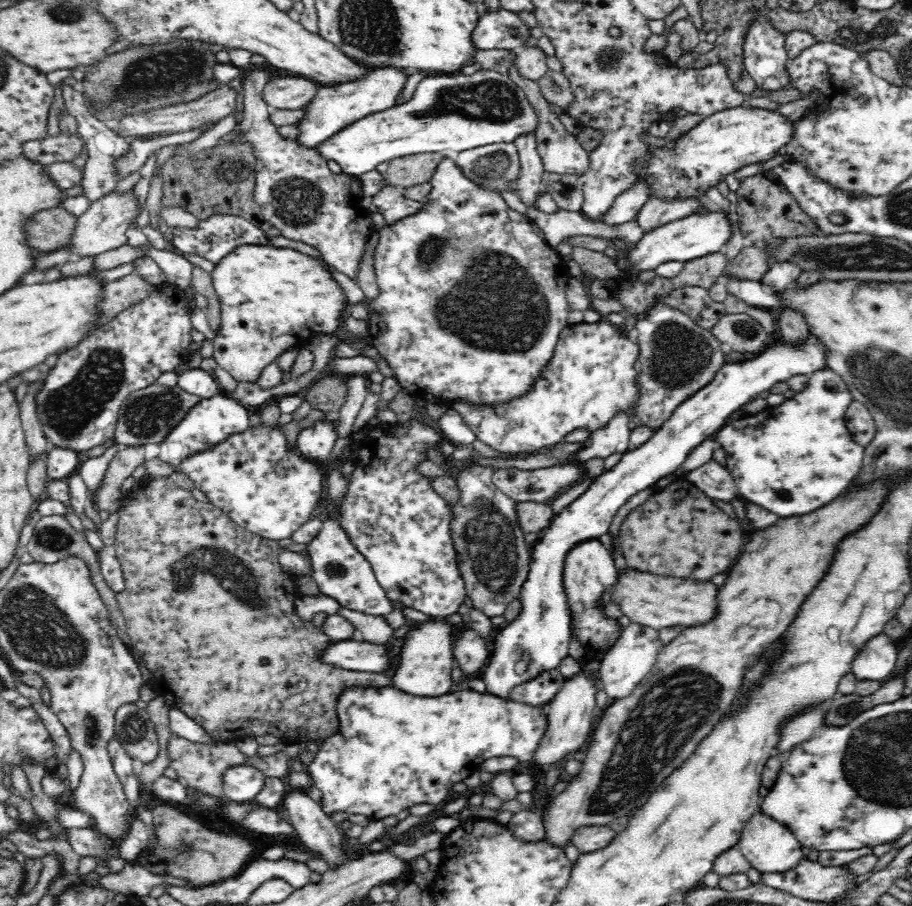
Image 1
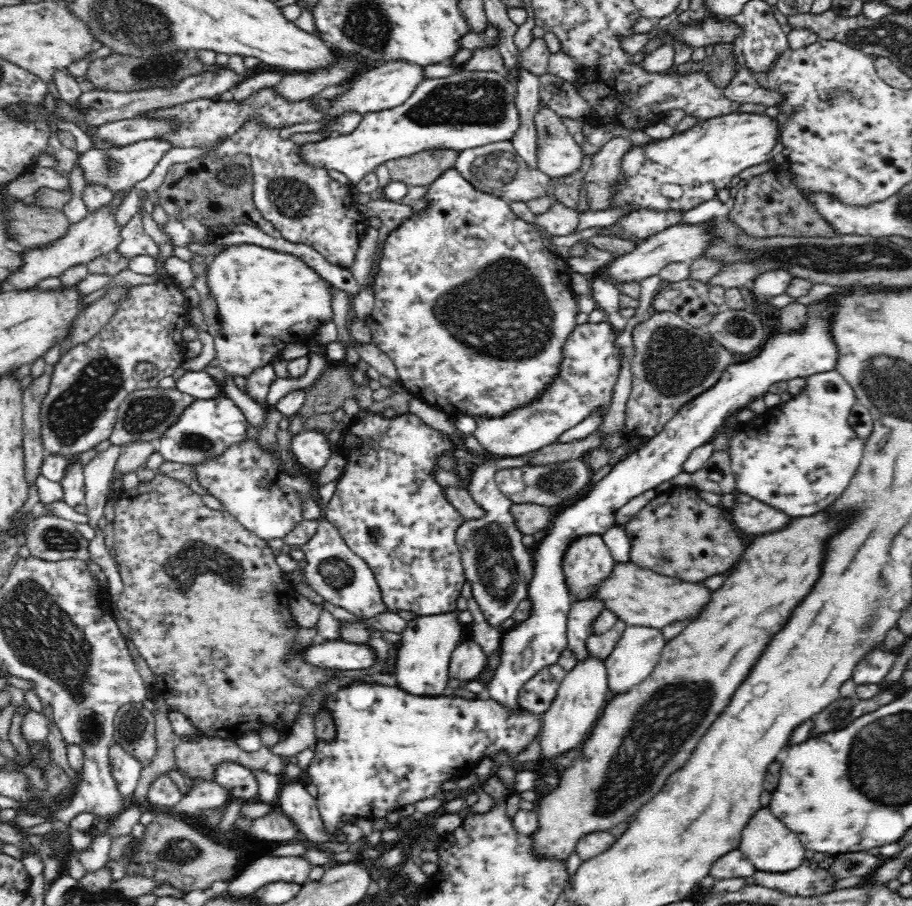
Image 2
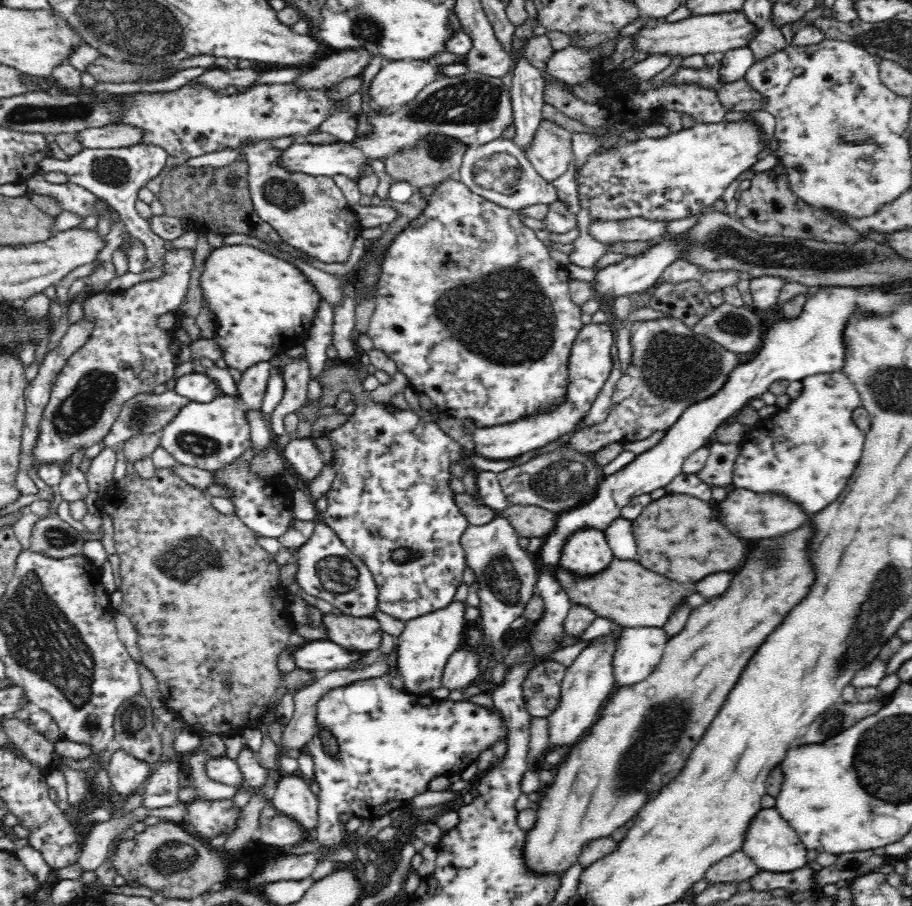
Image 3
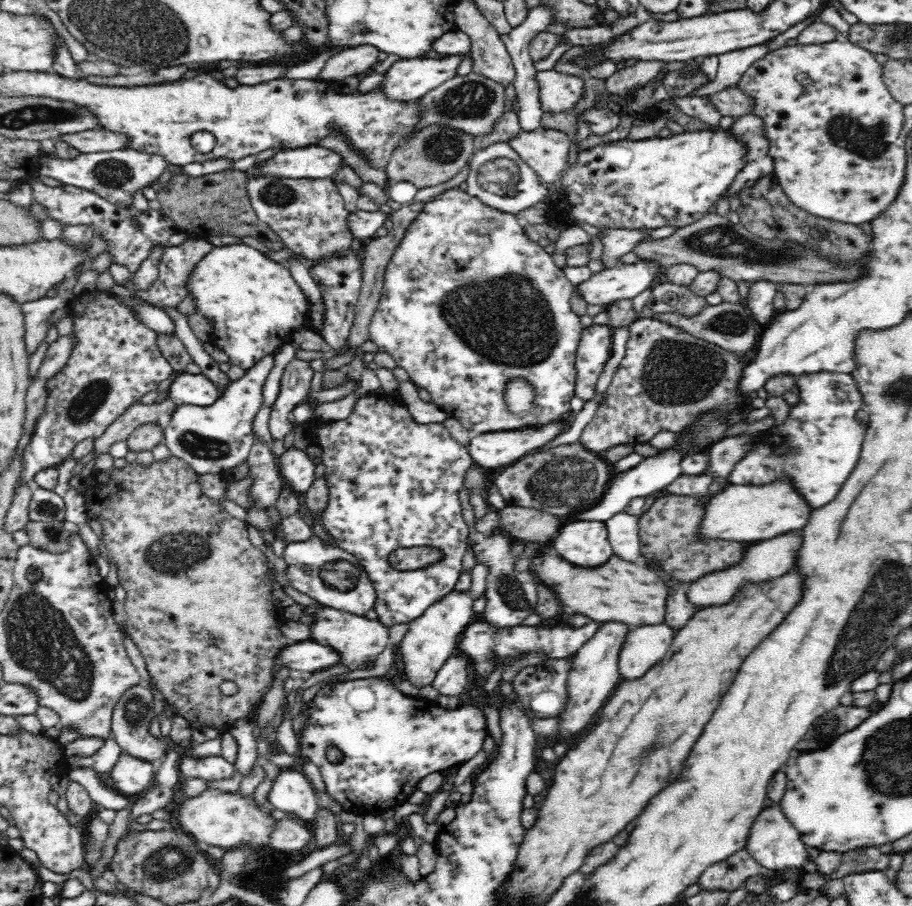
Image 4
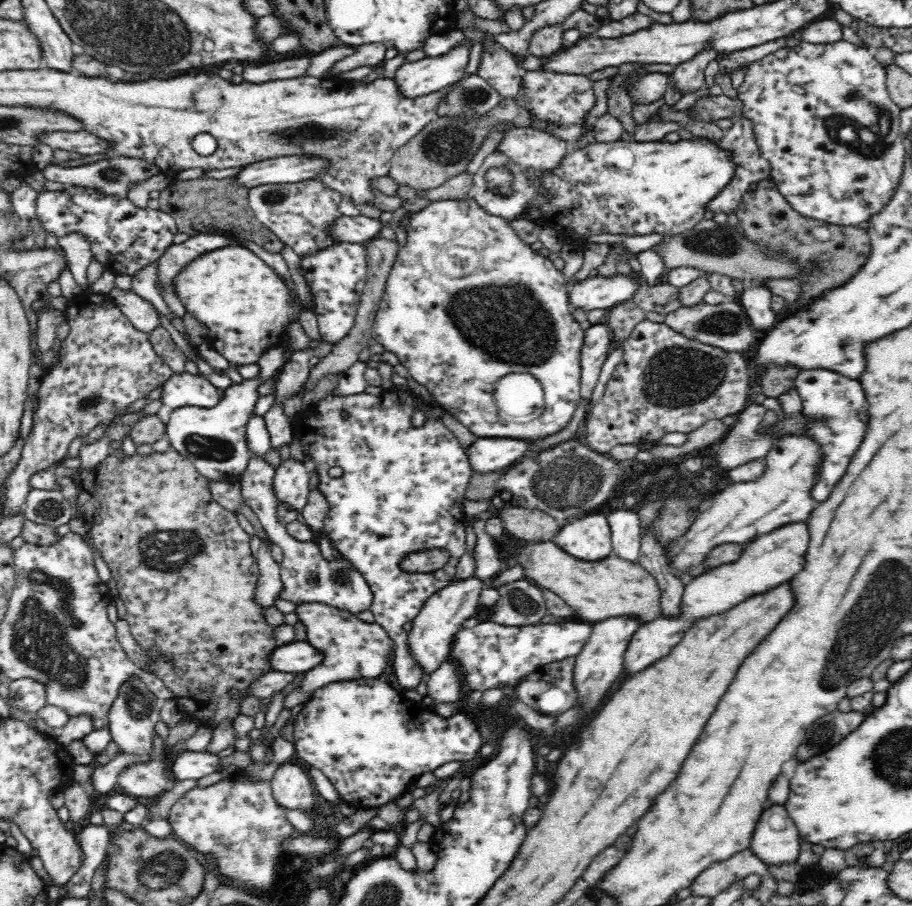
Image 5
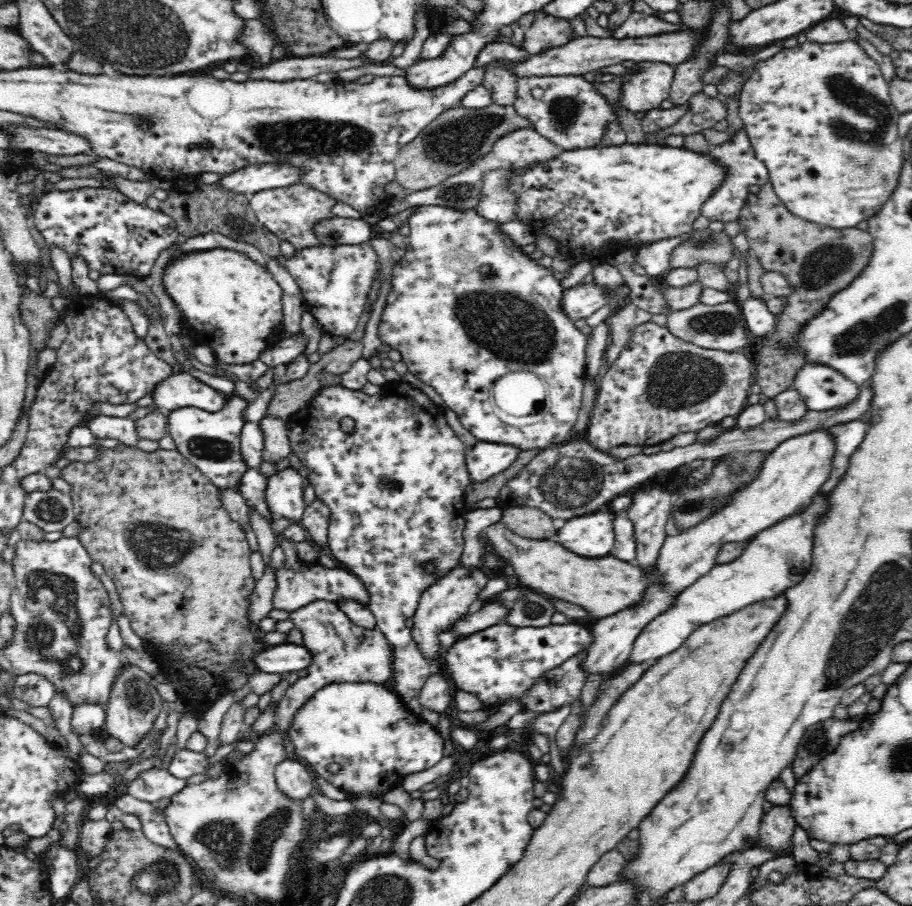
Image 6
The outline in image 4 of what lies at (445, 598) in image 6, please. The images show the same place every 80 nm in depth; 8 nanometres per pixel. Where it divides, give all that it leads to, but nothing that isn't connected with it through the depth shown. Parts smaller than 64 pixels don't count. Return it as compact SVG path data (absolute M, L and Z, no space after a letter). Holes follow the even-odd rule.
M454 588L446 596L432 602L419 618L408 623L408 632L397 647L402 654L405 673L414 687L420 689L432 685L438 670L457 654L462 632L472 623L472 618L476 614L472 609L473 604L474 598L470 595L470 590Z

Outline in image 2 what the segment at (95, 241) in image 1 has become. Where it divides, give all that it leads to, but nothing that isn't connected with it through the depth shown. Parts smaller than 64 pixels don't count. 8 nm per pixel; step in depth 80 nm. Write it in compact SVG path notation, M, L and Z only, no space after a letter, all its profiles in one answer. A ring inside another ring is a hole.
M106 206L96 212L94 216L87 216L84 221L70 225L68 232L58 238L48 242L44 246L36 246L36 248L26 248L20 250L20 259L22 266L18 266L15 272L10 274L4 282L2 282L2 290L36 290L41 281L49 278L59 278L63 273L72 266L86 265L87 262L114 251L115 246L122 242L120 238L120 228L116 225L115 216L112 215L112 208Z

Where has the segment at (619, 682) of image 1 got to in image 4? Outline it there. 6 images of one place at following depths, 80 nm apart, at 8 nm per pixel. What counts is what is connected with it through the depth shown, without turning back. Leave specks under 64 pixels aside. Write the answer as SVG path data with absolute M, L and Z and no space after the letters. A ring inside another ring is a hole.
M666 622L632 628L619 656L622 680L644 676L666 657L676 634L678 631Z

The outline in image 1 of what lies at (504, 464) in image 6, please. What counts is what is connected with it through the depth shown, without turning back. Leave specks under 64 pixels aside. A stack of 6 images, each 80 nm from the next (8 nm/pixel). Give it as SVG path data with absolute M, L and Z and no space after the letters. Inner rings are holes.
M606 319L596 323L583 322L571 325L560 333L554 356L528 394L493 407L486 407L486 405L474 407L474 405L456 401L451 412L458 411L476 438L499 453L513 456L521 452L537 452L542 448L563 442L564 436L576 428L588 428L590 432L594 432L596 428L606 426L618 410L623 410L630 416L630 406L636 402L636 396L638 396L635 366L638 354L640 349L637 341L619 334L612 323Z

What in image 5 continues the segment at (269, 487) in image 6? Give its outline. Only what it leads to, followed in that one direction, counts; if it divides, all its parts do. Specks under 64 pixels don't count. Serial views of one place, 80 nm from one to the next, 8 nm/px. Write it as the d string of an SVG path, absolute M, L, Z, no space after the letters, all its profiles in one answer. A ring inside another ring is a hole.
M289 459L275 469L272 489L278 505L285 505L287 509L297 511L300 516L301 510L308 503L310 471L307 463L294 459Z

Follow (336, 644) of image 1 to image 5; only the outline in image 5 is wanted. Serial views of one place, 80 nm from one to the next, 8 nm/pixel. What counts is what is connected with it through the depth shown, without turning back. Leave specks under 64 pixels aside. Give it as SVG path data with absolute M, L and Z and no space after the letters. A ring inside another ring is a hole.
M295 640L274 650L269 659L269 666L270 670L278 672L306 673L318 667L323 659L324 656L308 641Z

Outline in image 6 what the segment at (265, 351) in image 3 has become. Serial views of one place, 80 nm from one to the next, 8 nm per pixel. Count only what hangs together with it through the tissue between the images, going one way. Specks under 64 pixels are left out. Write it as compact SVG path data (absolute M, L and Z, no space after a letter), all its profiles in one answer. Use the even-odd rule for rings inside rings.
M226 249L192 250L180 256L171 256L164 267L163 286L179 311L193 343L211 348L216 366L250 364L278 341L277 326L283 319L282 290L264 267L256 265L240 252Z

